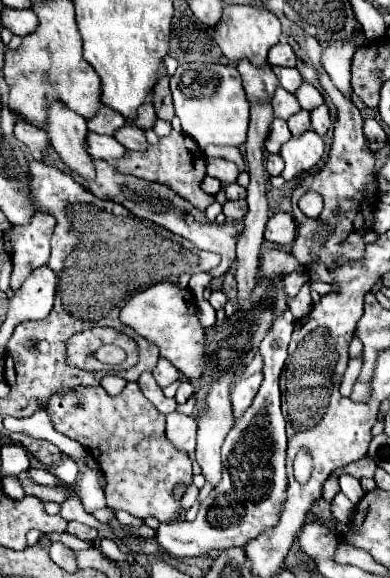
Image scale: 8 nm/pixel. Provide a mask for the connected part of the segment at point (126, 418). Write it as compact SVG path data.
M126 383L124 391L110 397L102 387L80 387L48 401L54 429L78 441L98 461L106 477L106 501L110 509L128 511L134 517L172 521L180 501L172 497L178 483L192 483L192 461L166 437L166 417L142 395L138 383Z

